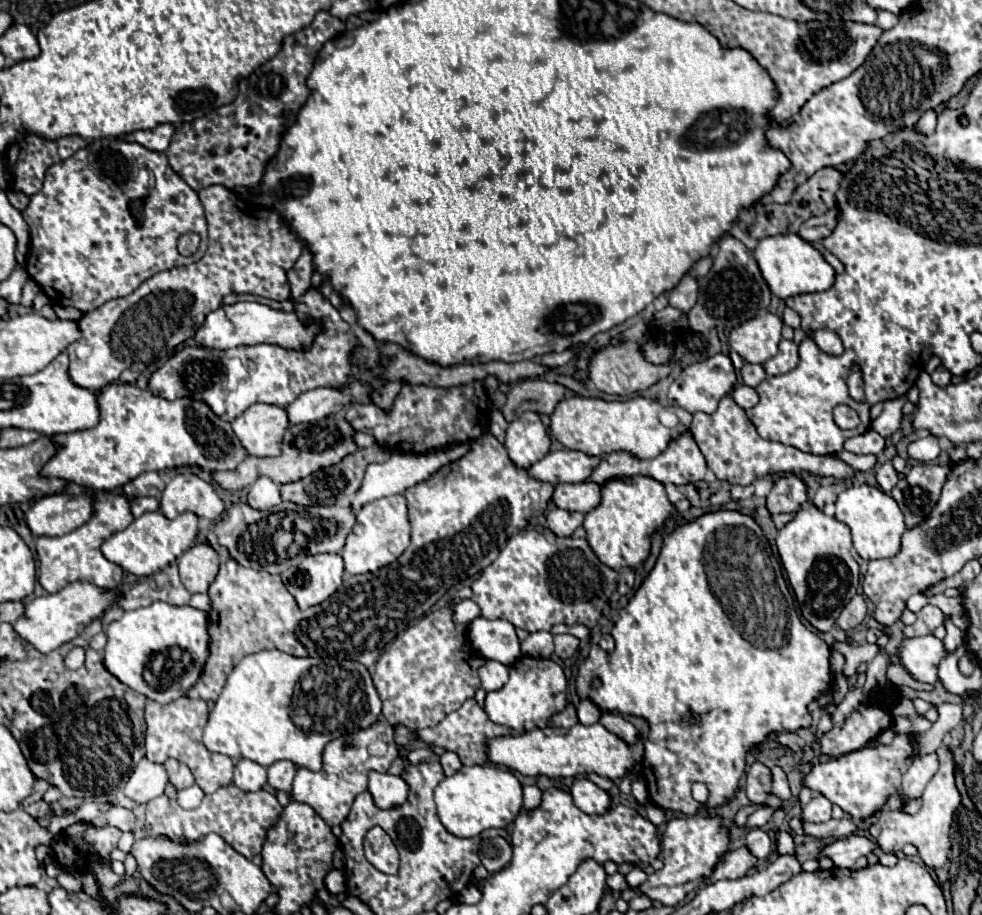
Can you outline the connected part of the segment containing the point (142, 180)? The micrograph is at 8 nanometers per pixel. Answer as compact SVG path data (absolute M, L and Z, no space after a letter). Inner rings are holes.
M123 138L115 144L115 152L105 152L105 148L99 152L99 144L105 146L107 142L93 142L85 152L75 152L71 158L53 164L45 174L41 192L31 198L25 216L31 234L25 270L47 294L51 304L73 306L81 312L91 312L113 298L131 294L157 272L193 264L201 260L207 250L207 222L201 200L197 192L167 166L167 156L163 152L147 150ZM185 232L197 232L201 236L199 252L189 258L177 252L177 240Z

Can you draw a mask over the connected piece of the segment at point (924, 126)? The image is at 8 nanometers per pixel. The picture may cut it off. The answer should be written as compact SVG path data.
M929 110L925 112L925 116L921 116L921 120L917 122L917 128L923 132L923 134L931 134L937 126L937 112L935 110Z

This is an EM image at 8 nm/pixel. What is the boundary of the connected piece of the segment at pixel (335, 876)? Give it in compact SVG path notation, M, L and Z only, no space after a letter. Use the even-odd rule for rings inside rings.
M329 870L325 874L325 888L331 892L331 894L341 894L345 892L345 876L341 870Z

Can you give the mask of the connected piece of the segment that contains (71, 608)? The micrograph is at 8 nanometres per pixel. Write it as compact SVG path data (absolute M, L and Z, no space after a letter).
M73 582L73 584L65 586L63 590L59 590L57 594L45 594L41 598L27 602L23 616L15 622L13 628L21 640L25 640L39 652L47 654L47 652L59 648L61 644L67 644L69 640L77 638L85 630L85 626L91 620L101 618L103 612L107 610L107 604L111 604L115 600L117 600L115 592L101 590L89 582Z

